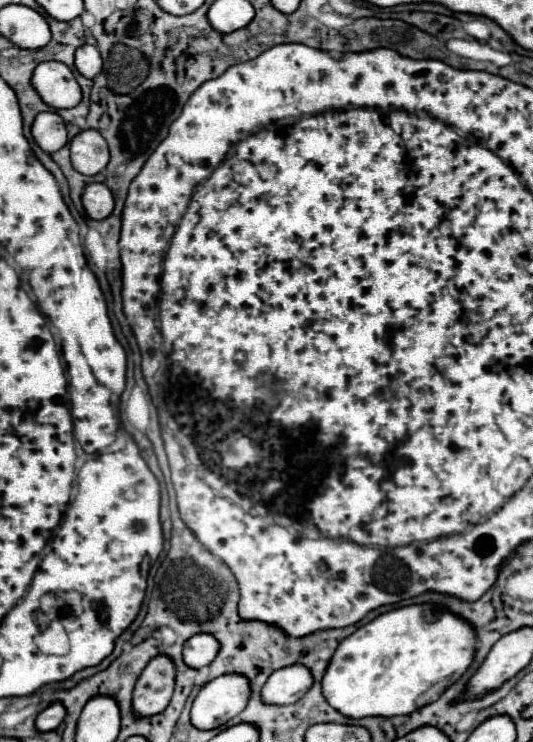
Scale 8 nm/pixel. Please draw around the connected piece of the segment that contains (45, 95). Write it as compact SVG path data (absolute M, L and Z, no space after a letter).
M41 62L33 72L33 88L55 110L73 108L81 102L81 88L63 62Z

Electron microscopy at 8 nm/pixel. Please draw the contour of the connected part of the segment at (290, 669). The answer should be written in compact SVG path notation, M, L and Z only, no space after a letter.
M291 664L275 670L263 686L263 702L293 704L313 686L313 674L305 664Z

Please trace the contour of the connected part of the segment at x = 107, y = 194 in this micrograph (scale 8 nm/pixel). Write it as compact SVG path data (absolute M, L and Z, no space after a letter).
M91 184L83 192L83 206L93 220L105 220L113 212L113 194L105 184Z

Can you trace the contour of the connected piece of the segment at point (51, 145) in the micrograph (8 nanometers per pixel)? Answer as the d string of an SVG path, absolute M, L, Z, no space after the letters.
M41 112L33 122L33 138L45 152L61 150L67 144L65 122L57 112Z

